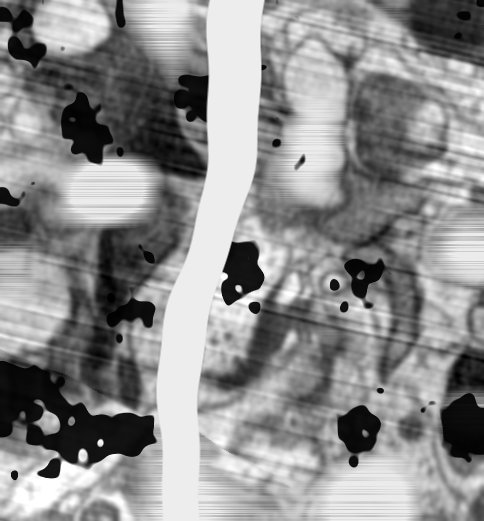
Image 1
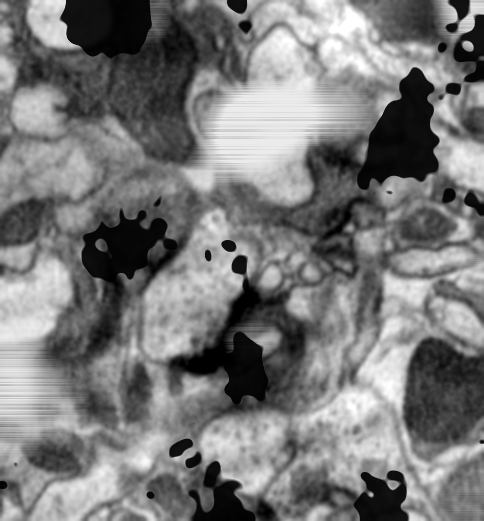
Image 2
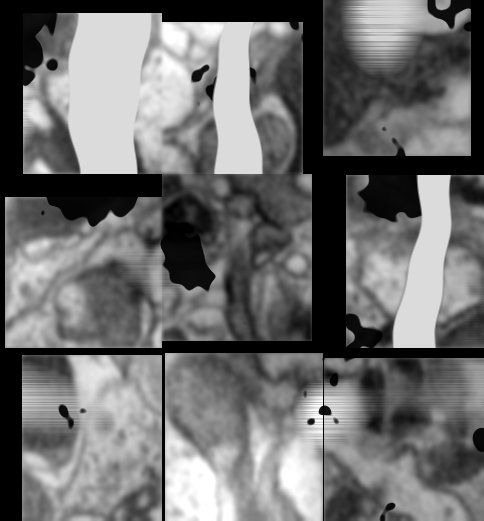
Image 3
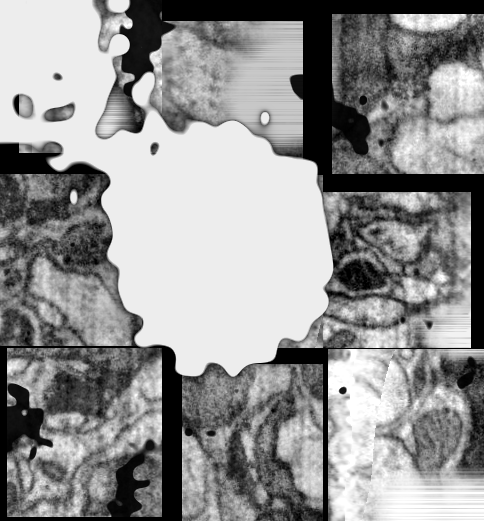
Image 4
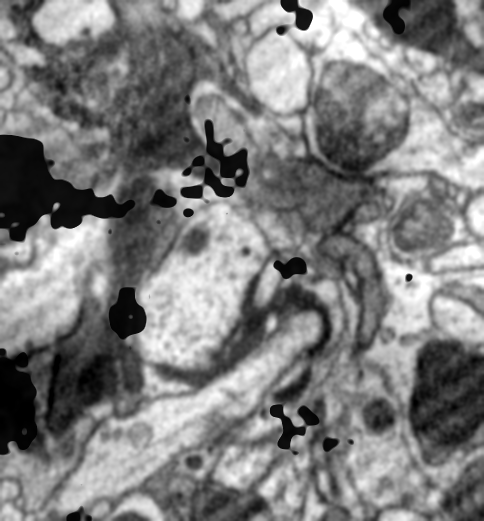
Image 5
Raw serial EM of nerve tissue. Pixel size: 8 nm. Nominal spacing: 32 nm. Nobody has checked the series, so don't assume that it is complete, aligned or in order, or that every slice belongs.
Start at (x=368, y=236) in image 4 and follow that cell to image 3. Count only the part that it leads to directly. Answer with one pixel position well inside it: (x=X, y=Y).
(x=221, y=185)

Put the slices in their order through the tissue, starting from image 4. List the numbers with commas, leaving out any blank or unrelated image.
4, 2, 3, 1, 5

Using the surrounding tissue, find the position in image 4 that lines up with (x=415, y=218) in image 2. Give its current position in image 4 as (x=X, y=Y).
(x=372, y=267)

